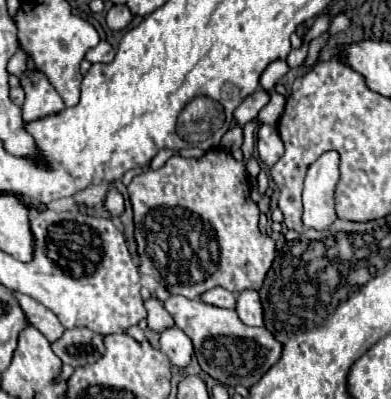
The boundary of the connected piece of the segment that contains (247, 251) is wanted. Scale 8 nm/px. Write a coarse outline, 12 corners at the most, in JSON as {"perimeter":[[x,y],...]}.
{"perimeter":[[213,148],[131,180],[139,274],[199,298],[261,288],[247,160]]}

